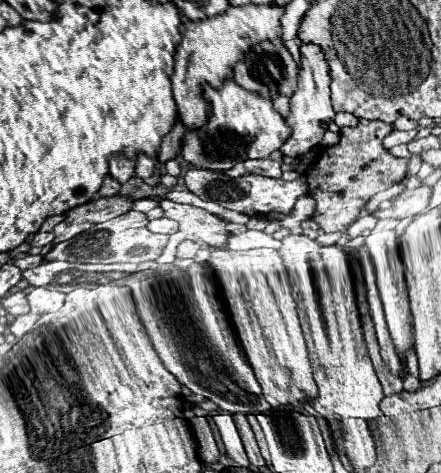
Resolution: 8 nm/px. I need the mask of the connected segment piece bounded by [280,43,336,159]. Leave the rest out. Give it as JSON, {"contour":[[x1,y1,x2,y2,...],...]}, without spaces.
{"contour":[[302,43,300,45,300,73,298,73,298,89,290,97,290,115,286,117,286,123,292,127,292,135,288,141,280,147,282,155,298,157,300,153,306,153,310,147,322,143,322,135,326,133,328,125,334,121,334,109,330,99,330,67,324,59,324,53,314,43]]}

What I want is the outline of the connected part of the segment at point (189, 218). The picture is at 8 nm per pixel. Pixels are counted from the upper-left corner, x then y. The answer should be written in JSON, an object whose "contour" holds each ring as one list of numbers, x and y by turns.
{"contour":[[164,199,160,203,160,207,164,209,164,217,178,221,180,225,180,233,186,239,198,241,198,243,208,243,214,247,224,245,228,231,226,231,226,221,212,215,210,211,192,207,192,205,180,205,174,201]]}

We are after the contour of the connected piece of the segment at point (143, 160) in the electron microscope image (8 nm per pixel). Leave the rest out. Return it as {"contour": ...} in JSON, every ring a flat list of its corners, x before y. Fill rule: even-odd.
{"contour":[[138,155,138,159,136,159,136,177,146,179,146,177,150,177,154,173,154,169,156,169,156,161,152,157]]}

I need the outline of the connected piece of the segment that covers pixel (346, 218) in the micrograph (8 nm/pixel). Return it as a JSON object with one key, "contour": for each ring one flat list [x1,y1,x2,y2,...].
{"contour":[[372,121,366,125,358,123,356,127,344,127,340,129,340,143,334,147,324,147,318,153,318,161,314,167,310,167,304,177,308,183,308,195,316,201,314,221,322,227,322,231,342,233,340,245,346,245,350,241,348,227,358,217,362,207,378,193,394,183,402,181,406,175,408,159,394,157,384,145,382,139,390,135,394,125,376,121,376,127,372,127]]}

